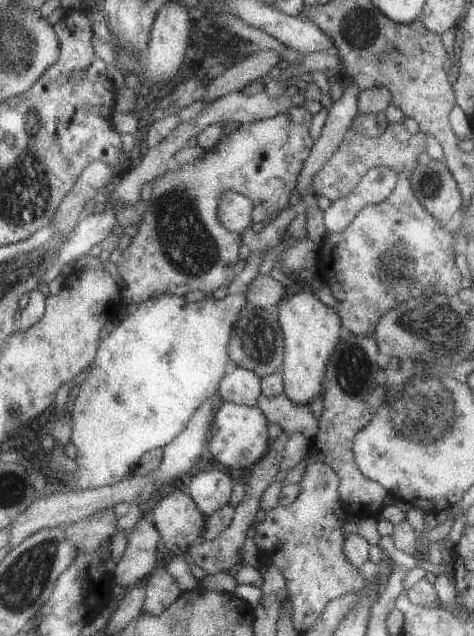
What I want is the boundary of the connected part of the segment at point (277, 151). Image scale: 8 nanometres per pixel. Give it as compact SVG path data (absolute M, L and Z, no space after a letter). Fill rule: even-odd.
M293 108L293 112L283 112L267 120L259 122L243 122L233 134L223 136L221 142L211 148L203 150L201 158L193 164L185 164L177 168L175 172L165 172L161 178L153 180L151 198L147 200L147 210L137 226L135 236L131 238L131 244L123 250L121 258L117 260L117 272L121 280L125 282L125 288L121 290L123 306L133 308L153 296L169 294L169 296L185 296L187 292L203 292L213 294L221 286L229 286L229 282L235 278L235 262L237 250L243 246L239 234L231 234L227 228L223 228L217 220L217 202L221 194L235 192L243 194L253 200L253 224L263 222L267 216L279 214L289 204L291 190L297 184L297 178L305 166L305 160L309 158L309 152L313 148L313 138L309 136L309 124L313 114L309 114L305 108Z

